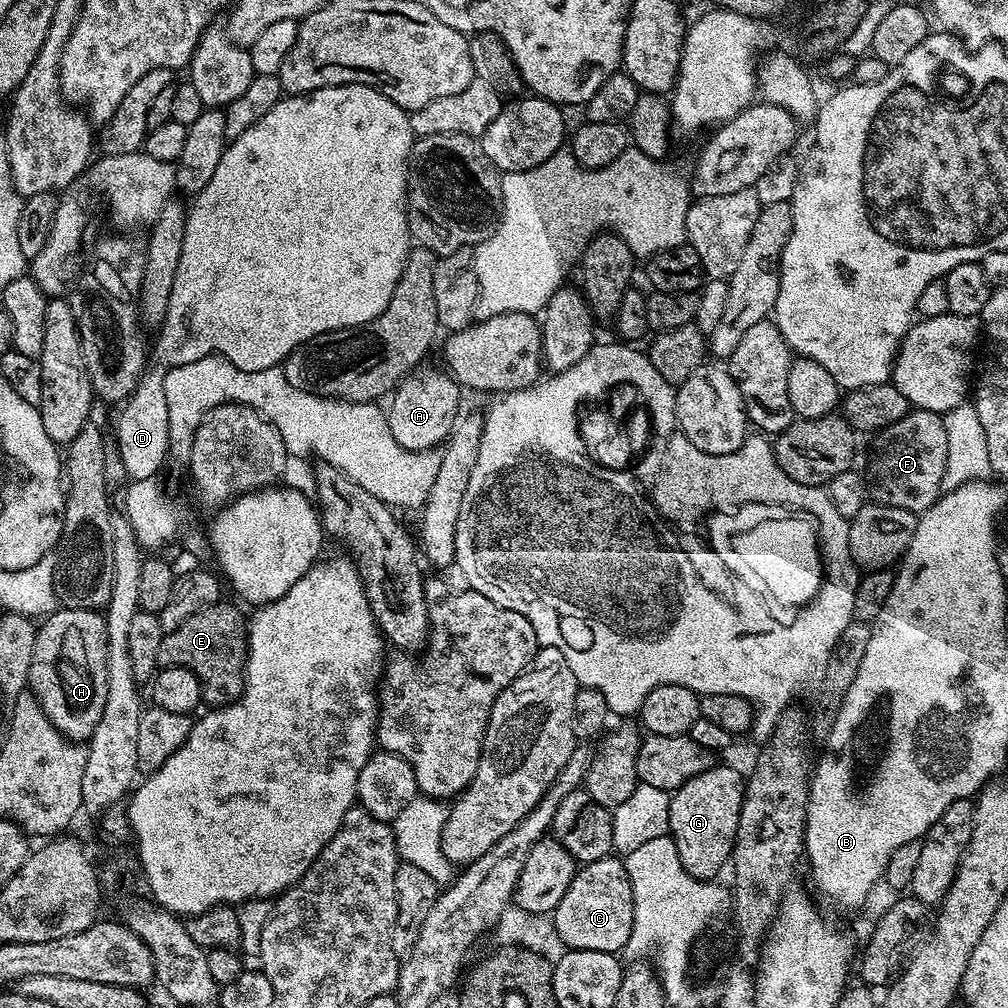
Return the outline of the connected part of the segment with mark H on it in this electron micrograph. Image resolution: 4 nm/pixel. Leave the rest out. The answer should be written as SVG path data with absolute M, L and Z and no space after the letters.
M57 607L55 611L37 627L34 654L30 658L30 670L28 671L28 688L36 695L36 700L42 706L46 718L50 718L50 722L57 730L64 736L67 736L69 740L87 742L91 738L95 726L98 725L98 720L102 716L107 696L107 622L105 620L105 613L95 608Z

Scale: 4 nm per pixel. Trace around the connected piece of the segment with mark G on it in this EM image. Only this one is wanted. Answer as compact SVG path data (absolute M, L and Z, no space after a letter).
M717 763L702 774L690 778L671 793L668 835L676 847L676 856L686 874L699 880L717 879L720 871L732 859L732 847L738 834L740 811L744 801L745 777L736 768Z

